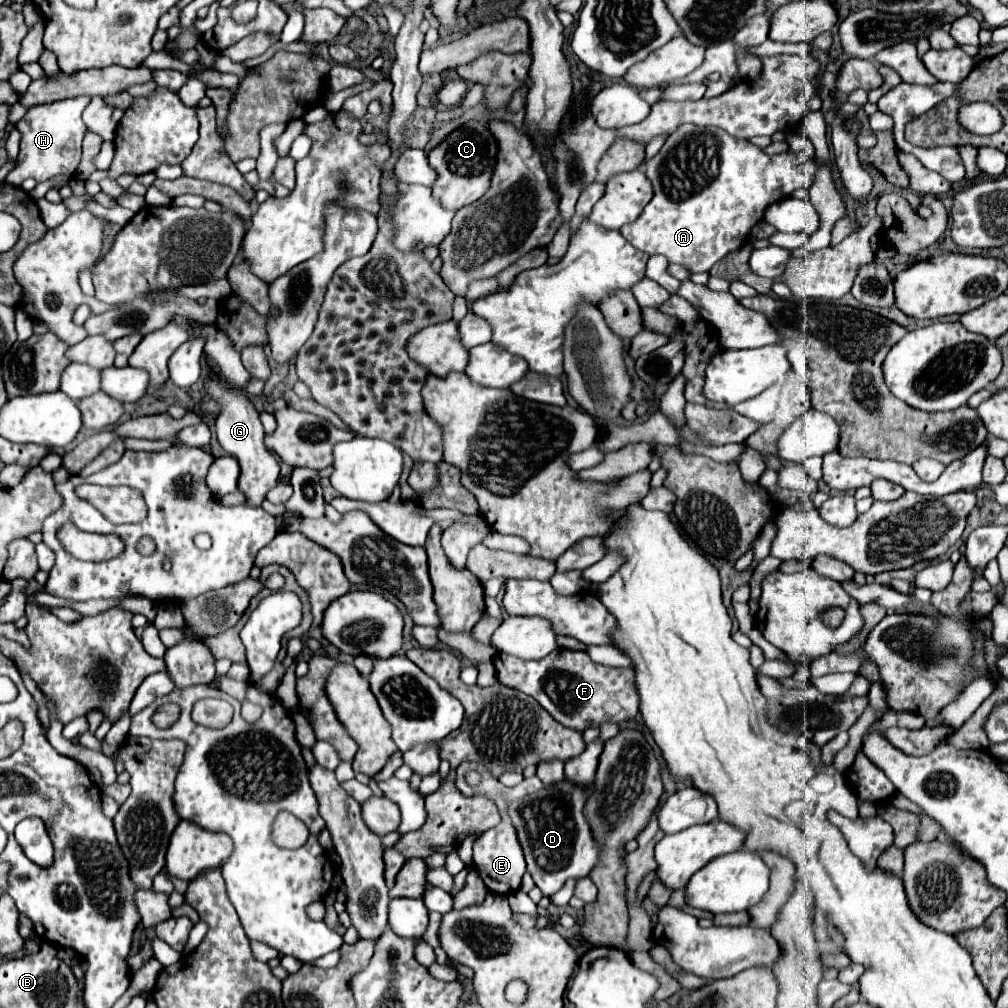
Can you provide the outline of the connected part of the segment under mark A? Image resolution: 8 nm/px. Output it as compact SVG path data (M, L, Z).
M681 125L661 147L661 151L647 163L645 175L653 183L653 199L631 225L621 229L623 237L647 255L665 255L669 263L679 263L691 273L709 271L725 255L737 251L747 243L749 233L757 221L763 219L765 209L793 195L797 189L809 189L815 175L815 161L793 151L781 155L767 155L745 139L735 139L719 127Z

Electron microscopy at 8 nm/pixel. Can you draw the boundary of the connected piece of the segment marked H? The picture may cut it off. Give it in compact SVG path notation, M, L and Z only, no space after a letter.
M81 95L31 107L23 121L17 123L17 129L21 131L21 151L17 157L17 167L7 175L5 181L19 187L21 181L27 177L33 177L35 181L45 181L55 175L73 175L79 165L81 141L87 131L81 115L83 109L89 105L89 99L91 97Z

